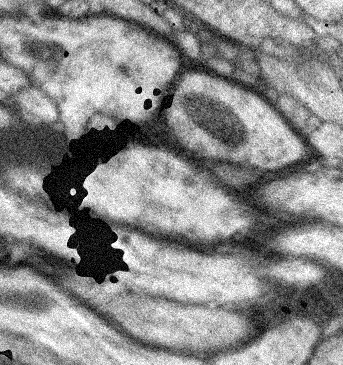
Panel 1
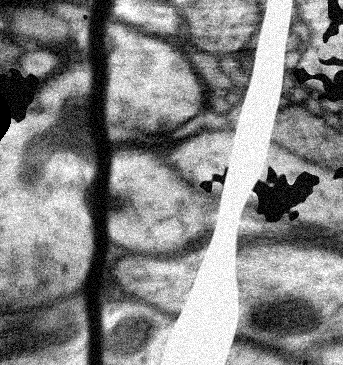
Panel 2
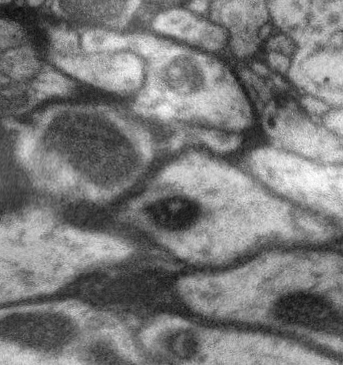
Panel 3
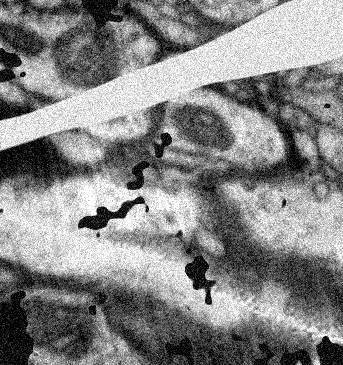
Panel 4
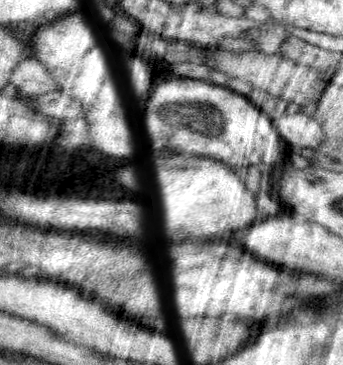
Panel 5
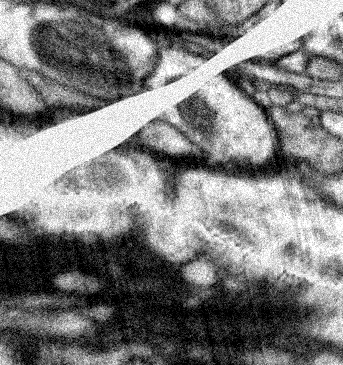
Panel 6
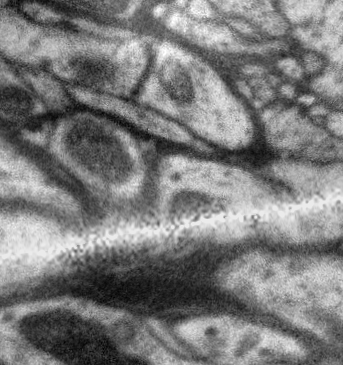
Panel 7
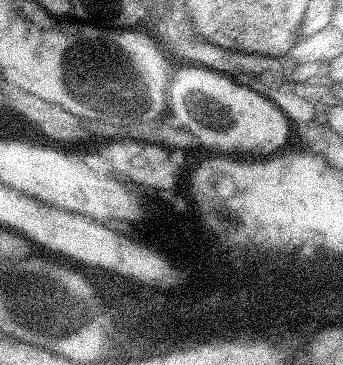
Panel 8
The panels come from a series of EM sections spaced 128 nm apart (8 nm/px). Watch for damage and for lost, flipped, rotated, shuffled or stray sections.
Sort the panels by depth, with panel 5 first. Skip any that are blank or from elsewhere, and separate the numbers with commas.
5, 1, 4, 8, 6, 7, 3, 2

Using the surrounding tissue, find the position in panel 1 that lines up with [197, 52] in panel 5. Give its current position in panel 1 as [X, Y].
[222, 46]

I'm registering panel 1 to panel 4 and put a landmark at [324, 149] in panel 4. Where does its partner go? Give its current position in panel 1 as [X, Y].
[332, 147]

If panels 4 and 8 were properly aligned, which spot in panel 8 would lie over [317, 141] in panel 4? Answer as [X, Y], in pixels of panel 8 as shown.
[323, 121]

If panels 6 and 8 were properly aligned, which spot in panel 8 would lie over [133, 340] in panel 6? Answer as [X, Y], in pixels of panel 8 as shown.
[113, 324]

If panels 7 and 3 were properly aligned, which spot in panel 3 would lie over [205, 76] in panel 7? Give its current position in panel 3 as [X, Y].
[218, 77]

